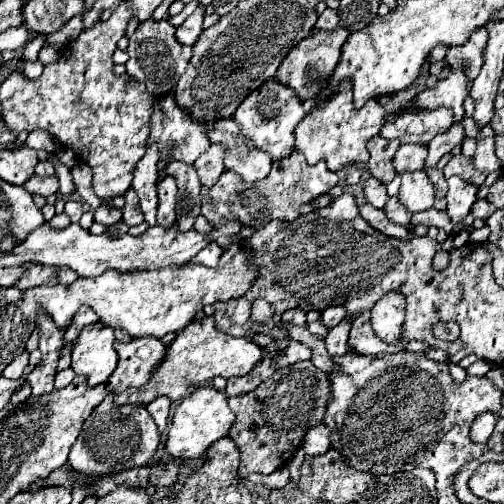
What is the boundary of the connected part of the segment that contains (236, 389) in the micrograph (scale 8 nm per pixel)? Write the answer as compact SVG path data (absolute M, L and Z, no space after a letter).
M266 352L264 360L260 362L260 366L256 366L250 374L240 376L240 378L230 378L228 386L226 386L226 396L234 396L234 394L244 394L250 392L254 388L258 388L266 378L270 378L274 374L272 368L272 356Z

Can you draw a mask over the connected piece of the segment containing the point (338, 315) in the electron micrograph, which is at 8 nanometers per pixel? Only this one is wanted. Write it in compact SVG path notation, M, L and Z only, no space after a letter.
M330 306L328 310L322 312L322 320L328 328L334 328L336 324L342 322L342 318L346 316L346 308L344 306Z

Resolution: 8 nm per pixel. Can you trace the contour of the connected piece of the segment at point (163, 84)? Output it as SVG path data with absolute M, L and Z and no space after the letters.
M144 20L138 24L136 32L130 36L130 46L126 50L130 54L130 60L126 62L126 70L134 80L144 82L148 92L154 96L166 96L174 92L176 80L184 74L192 58L192 48L180 44L174 32L176 28L168 20L160 20L160 22Z

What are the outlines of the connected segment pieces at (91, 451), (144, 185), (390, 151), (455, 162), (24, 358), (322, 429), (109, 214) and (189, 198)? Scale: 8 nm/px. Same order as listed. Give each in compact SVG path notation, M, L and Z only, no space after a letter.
M108 396L84 422L84 428L74 442L68 464L76 468L78 472L98 478L108 472L122 472L128 468L138 468L150 462L154 456L158 444L160 444L160 434L156 428L156 422L148 414L146 406L138 404L124 404L116 406L114 396Z
M152 144L152 148L148 148L144 158L136 164L134 180L132 180L132 188L136 190L136 194L140 198L140 208L150 226L156 224L156 208L158 208L158 196L156 196L158 158L160 158L160 152L158 152L156 144Z
M376 136L366 144L366 150L370 154L368 170L382 184L390 184L396 176L396 170L392 166L392 158L394 158L398 148L400 148L398 140L386 140L382 136Z
M454 156L446 166L444 166L444 176L450 178L450 176L462 176L464 180L468 180L470 184L484 184L486 180L486 174L476 170L476 166L472 164L472 158L466 158L466 156Z
M24 352L24 354L20 354L20 356L16 356L16 360L12 360L6 368L4 368L4 372L2 372L2 376L4 378L20 378L22 376L22 372L24 372L24 368L28 366L28 360L30 360L30 354L28 352Z
M318 424L316 428L310 428L304 436L304 450L308 456L318 456L328 452L330 448L330 428L324 424Z
M100 206L100 208L94 212L94 220L100 222L100 224L104 224L106 228L110 228L112 224L116 224L120 218L122 218L122 210L118 210L118 208Z
M174 160L166 166L168 174L178 182L178 202L176 202L176 220L178 230L192 230L196 218L200 216L200 180L196 176L196 168L184 162Z

